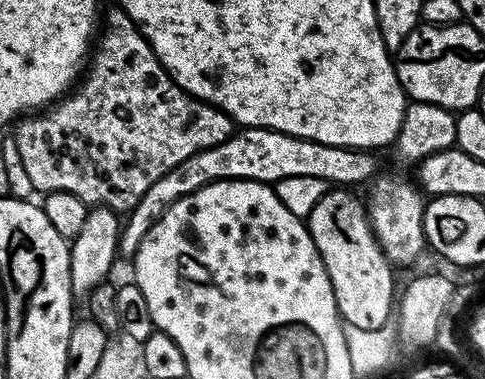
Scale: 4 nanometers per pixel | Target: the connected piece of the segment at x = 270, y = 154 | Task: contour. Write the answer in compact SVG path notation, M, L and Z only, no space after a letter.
M240 128L232 132L225 143L217 143L217 147L209 147L205 151L197 151L197 155L189 155L185 163L177 163L173 171L165 171L157 183L139 197L139 202L126 214L119 234L118 256L134 258L145 235L169 211L177 199L197 191L214 181L262 181L274 183L281 179L308 177L321 179L335 187L356 187L367 181L379 169L379 161L374 152L361 149L333 147L325 143L317 143L313 139L294 137L276 129Z

